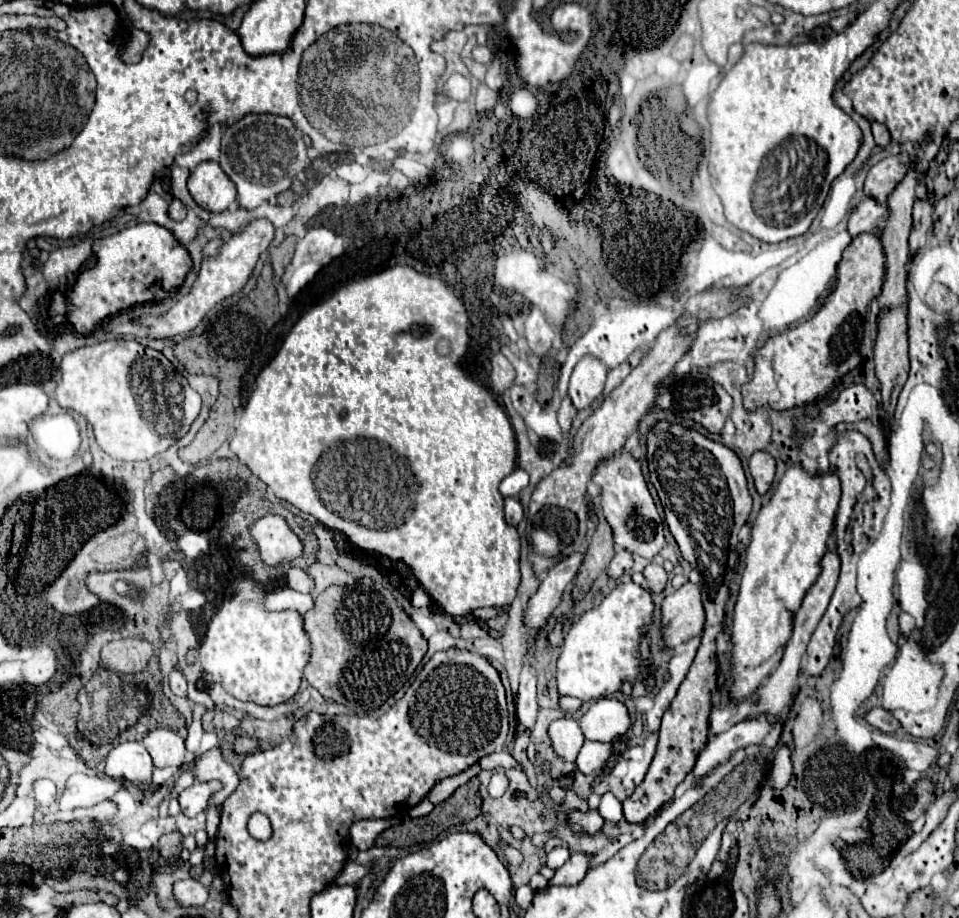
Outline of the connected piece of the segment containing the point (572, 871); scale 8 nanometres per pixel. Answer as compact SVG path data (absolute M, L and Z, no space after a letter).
M574 853L568 859L568 863L556 869L556 875L548 881L548 885L578 885L588 873L588 861L590 861L590 855Z

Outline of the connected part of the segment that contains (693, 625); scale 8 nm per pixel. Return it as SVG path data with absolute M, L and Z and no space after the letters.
M694 583L682 585L672 595L666 595L660 603L662 615L662 639L668 649L690 641L704 629L704 607L700 589Z

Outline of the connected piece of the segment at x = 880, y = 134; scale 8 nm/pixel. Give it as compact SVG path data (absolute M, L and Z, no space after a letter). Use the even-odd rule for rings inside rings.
M872 123L872 135L874 135L876 145L880 145L880 147L886 147L886 145L890 143L890 133L888 133L888 129L886 129L884 125L880 125L880 123Z

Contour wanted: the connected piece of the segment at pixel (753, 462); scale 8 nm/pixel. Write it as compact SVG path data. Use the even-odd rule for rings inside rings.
M756 451L750 457L748 467L750 467L750 475L754 479L754 485L756 485L758 495L766 495L768 489L770 489L770 485L772 485L774 471L776 471L774 459L766 451Z

